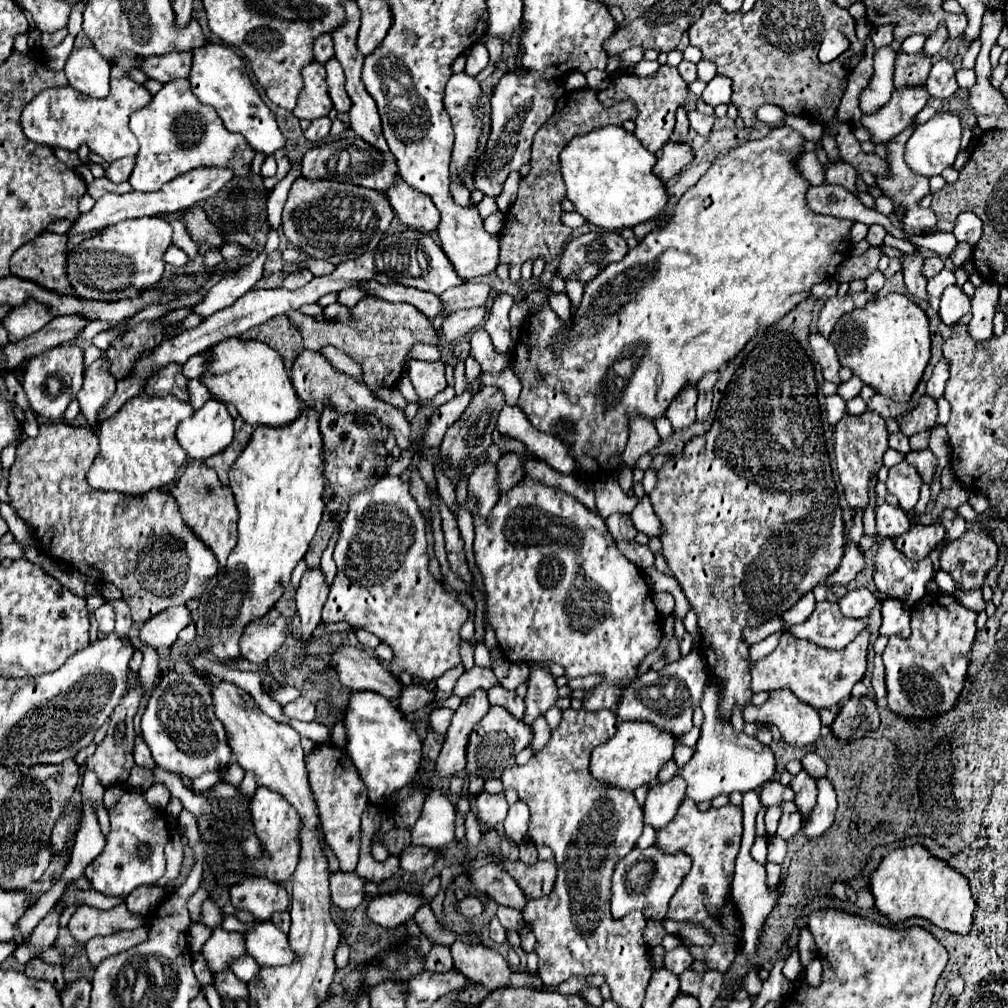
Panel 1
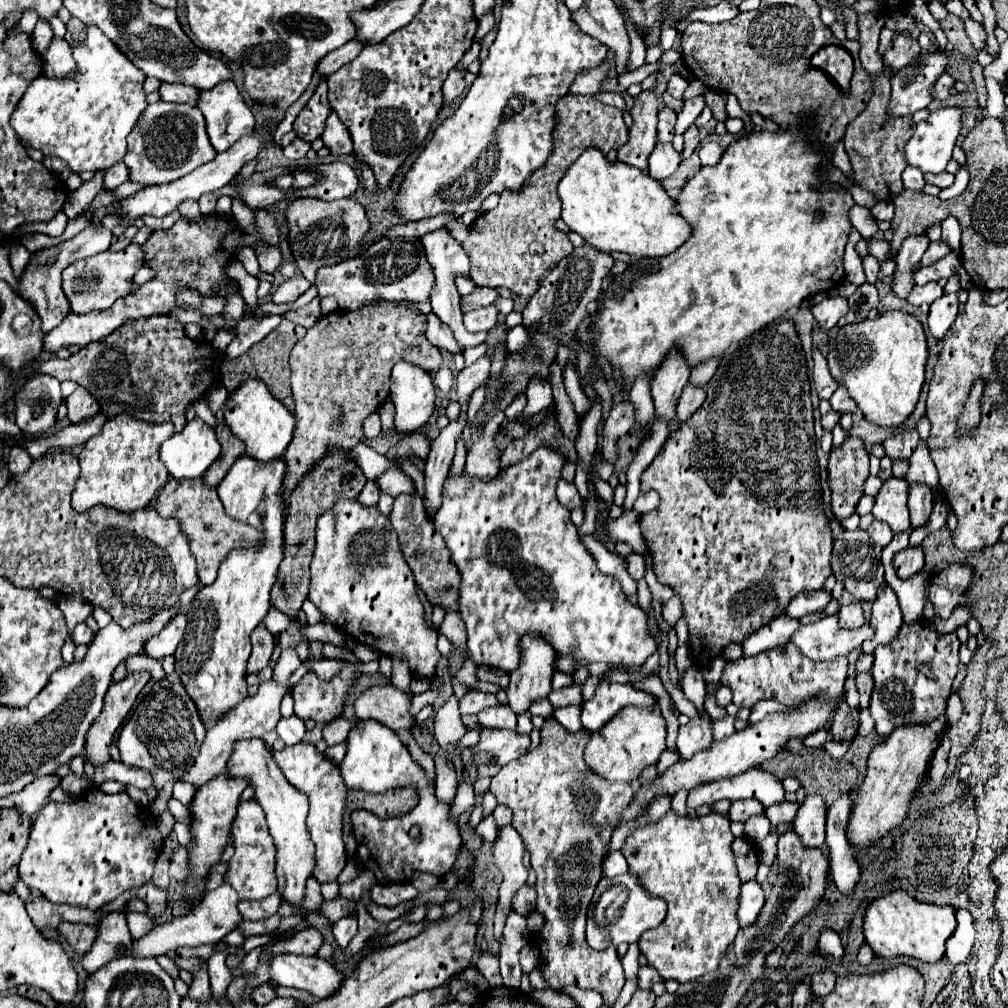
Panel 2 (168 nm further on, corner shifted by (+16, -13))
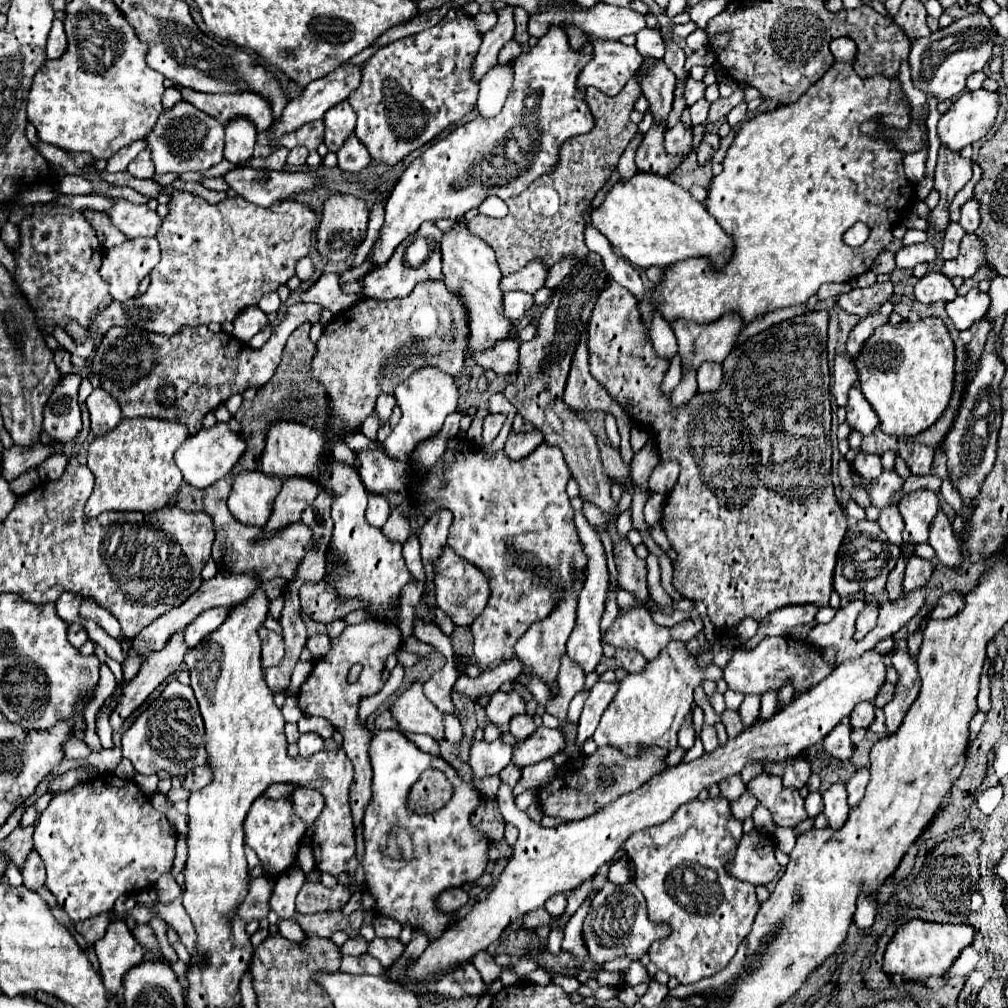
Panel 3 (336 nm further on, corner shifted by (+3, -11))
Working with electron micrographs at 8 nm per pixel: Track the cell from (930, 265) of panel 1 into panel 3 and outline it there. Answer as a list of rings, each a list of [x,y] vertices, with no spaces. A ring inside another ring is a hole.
[[[965,234],[961,240],[959,256],[943,264],[945,276],[961,276],[971,278],[979,266],[985,262],[985,244],[975,234]]]

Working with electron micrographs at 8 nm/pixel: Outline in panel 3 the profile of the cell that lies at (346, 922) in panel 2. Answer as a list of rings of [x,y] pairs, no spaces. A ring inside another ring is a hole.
[[[357,938],[357,940],[347,940],[347,944],[341,948],[343,954],[347,956],[361,956],[367,952],[367,942],[363,938]]]

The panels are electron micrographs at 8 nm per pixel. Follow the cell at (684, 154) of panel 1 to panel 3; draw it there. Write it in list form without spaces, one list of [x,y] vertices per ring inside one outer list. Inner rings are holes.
[[[683,122],[665,130],[665,148],[669,154],[687,154],[691,148],[691,128]]]

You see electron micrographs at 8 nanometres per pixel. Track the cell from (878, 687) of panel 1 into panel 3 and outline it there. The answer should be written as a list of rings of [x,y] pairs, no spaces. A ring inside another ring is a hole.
[[[885,682],[883,686],[881,686],[881,692],[877,694],[877,698],[875,698],[875,708],[879,708],[879,710],[883,710],[883,706],[893,698],[893,692],[895,692],[895,688],[889,684],[889,682]]]

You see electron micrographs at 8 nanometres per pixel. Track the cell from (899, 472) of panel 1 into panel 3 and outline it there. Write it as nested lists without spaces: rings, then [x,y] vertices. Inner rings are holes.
[[[915,490],[903,496],[899,504],[899,512],[905,520],[903,542],[905,544],[921,544],[927,542],[929,526],[939,510],[937,494],[931,490]]]

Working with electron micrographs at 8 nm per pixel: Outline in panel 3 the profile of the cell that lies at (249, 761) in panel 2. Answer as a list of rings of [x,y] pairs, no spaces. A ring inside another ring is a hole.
[[[297,788],[291,796],[295,814],[305,820],[305,824],[313,824],[315,818],[323,810],[323,794],[311,788]]]

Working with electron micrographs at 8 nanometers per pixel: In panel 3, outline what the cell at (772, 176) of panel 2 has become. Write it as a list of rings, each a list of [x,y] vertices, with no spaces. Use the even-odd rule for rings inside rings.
[[[841,37],[831,41],[829,46],[831,53],[835,58],[834,65],[829,69],[829,72],[825,72],[815,84],[813,88],[809,88],[809,92],[805,92],[797,102],[791,102],[791,104],[783,104],[783,106],[777,106],[775,110],[771,112],[763,112],[763,114],[757,114],[755,118],[747,120],[741,124],[731,148],[727,150],[727,156],[723,160],[723,172],[719,176],[713,178],[711,186],[709,186],[709,196],[707,196],[707,210],[711,212],[711,216],[717,218],[717,222],[721,224],[723,230],[727,230],[729,236],[733,236],[735,240],[735,254],[733,258],[729,260],[729,264],[721,270],[721,272],[715,272],[711,268],[711,264],[705,260],[705,258],[689,258],[689,260],[683,260],[675,266],[671,266],[665,274],[665,280],[661,284],[657,284],[655,288],[655,296],[653,296],[653,304],[659,308],[659,312],[663,314],[663,318],[667,322],[671,322],[673,318],[685,318],[685,320],[693,320],[693,322],[699,322],[699,324],[707,324],[711,320],[717,320],[721,318],[721,314],[725,312],[737,312],[741,314],[741,318],[745,320],[745,324],[749,324],[751,320],[755,320],[757,316],[763,316],[765,312],[773,312],[777,308],[785,308],[785,306],[793,306],[793,304],[805,304],[811,296],[817,294],[817,290],[827,284],[827,282],[851,282],[853,278],[857,278],[859,274],[867,272],[873,264],[873,260],[877,258],[879,252],[885,250],[885,246],[893,240],[893,226],[899,224],[909,208],[913,206],[913,196],[915,196],[915,186],[907,180],[905,176],[905,170],[903,170],[903,158],[905,158],[905,152],[901,152],[897,148],[897,144],[893,144],[891,140],[885,140],[883,136],[877,136],[877,132],[873,136],[869,134],[861,134],[859,126],[867,120],[877,120],[877,130],[885,132],[885,130],[905,130],[909,128],[911,124],[911,110],[909,110],[909,100],[901,88],[901,82],[897,76],[889,78],[889,76],[881,76],[881,74],[875,74],[871,78],[859,78],[852,67],[857,53],[855,42],[847,37]],[[855,222],[865,222],[869,228],[871,228],[871,236],[869,240],[859,246],[859,248],[851,248],[851,246],[845,246],[843,244],[843,234],[855,224]]]

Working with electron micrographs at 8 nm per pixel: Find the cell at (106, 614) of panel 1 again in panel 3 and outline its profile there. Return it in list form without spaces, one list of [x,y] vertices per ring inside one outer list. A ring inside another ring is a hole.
[[[71,624],[71,626],[69,626],[69,632],[67,632],[67,640],[71,642],[71,646],[81,648],[81,646],[89,640],[89,636],[87,636],[87,632],[83,630],[81,624]]]

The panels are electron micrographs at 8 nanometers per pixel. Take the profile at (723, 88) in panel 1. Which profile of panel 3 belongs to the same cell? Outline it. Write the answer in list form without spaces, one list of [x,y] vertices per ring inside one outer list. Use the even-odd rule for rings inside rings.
[[[705,98],[697,100],[697,102],[691,106],[691,122],[693,122],[693,126],[697,126],[697,124],[703,124],[703,122],[707,120],[709,106],[711,106],[711,102],[707,102]]]

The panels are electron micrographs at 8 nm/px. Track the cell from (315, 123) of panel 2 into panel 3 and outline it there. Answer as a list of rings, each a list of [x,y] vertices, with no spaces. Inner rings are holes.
[[[347,100],[325,114],[325,146],[331,152],[337,152],[345,144],[345,140],[353,136],[353,132],[355,132],[355,112]]]

